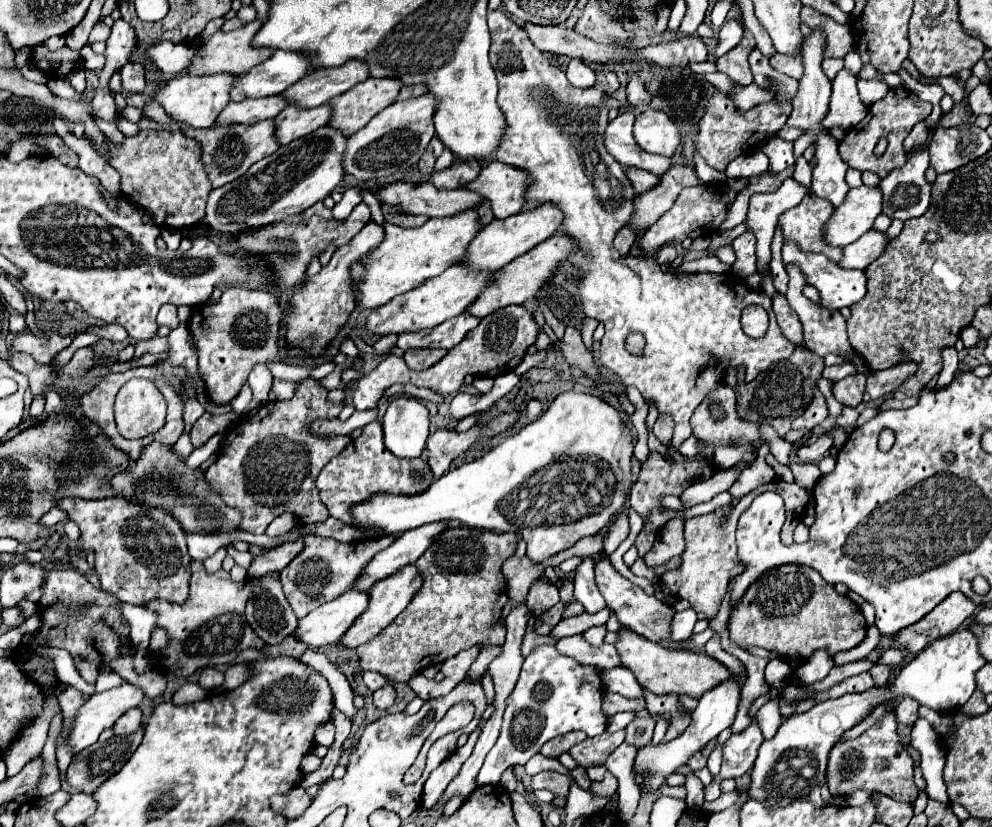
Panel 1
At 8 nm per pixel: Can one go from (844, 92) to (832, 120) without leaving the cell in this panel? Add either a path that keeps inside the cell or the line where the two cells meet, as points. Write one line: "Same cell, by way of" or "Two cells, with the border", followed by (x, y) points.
Same cell, by way of (838, 105)

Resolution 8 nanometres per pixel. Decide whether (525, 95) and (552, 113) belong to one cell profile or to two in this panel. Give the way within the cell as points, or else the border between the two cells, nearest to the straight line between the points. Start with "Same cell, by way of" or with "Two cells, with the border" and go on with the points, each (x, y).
Same cell, by way of (537, 107)

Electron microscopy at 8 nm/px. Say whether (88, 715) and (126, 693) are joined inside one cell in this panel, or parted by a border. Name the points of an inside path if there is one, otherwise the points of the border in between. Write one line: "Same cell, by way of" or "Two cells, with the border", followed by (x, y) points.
Same cell, by way of (107, 707)

